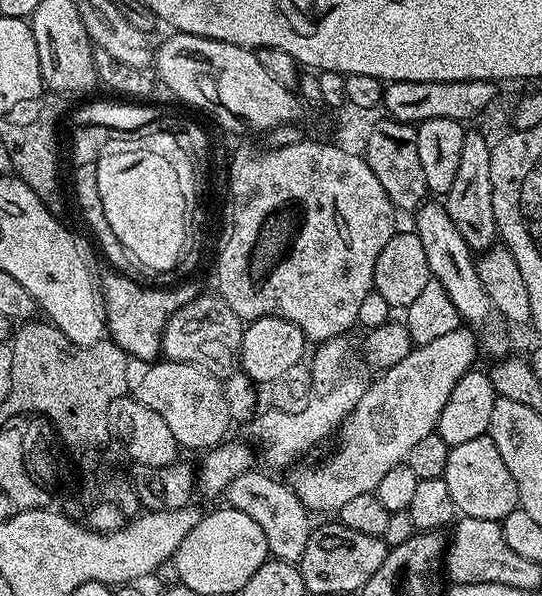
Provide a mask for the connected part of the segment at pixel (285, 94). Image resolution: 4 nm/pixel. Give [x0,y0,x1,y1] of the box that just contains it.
[155,32,303,134]

